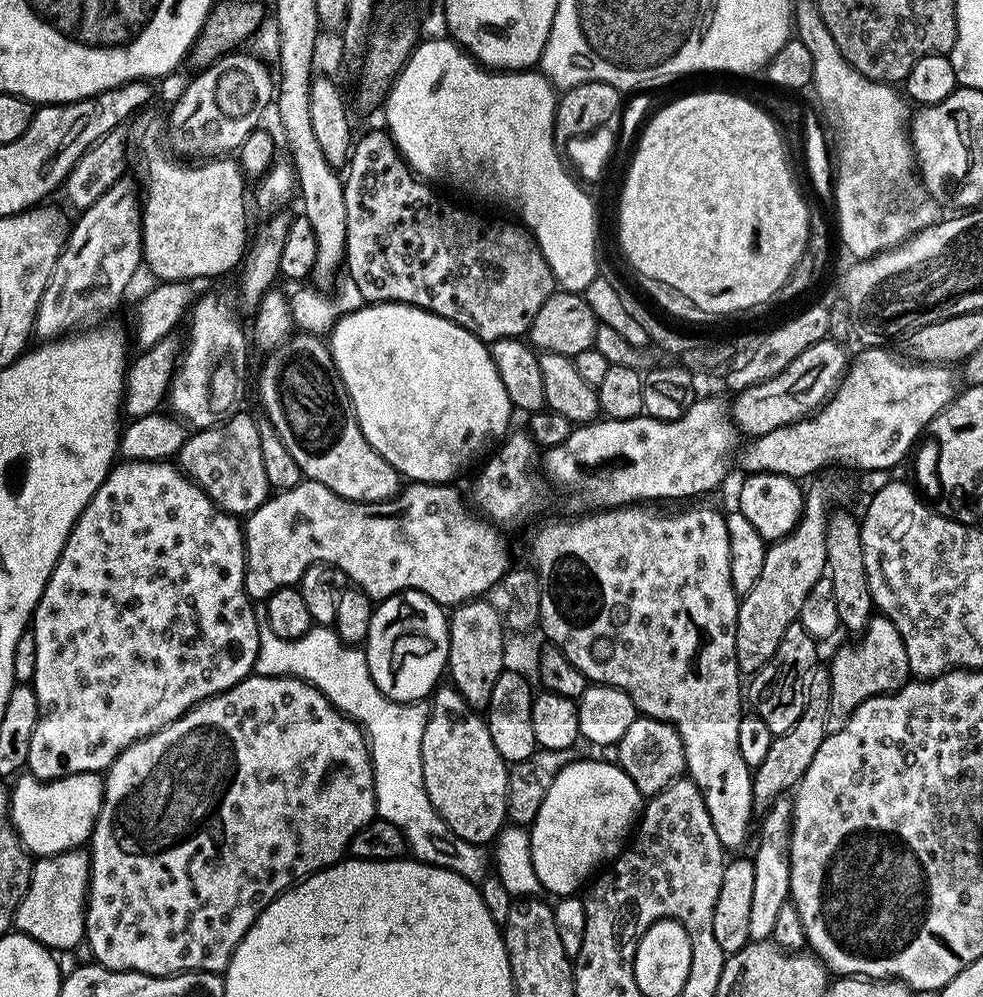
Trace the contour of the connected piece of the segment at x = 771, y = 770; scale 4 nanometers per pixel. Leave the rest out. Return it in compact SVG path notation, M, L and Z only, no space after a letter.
M817 666L812 670L810 695L807 697L802 718L798 718L798 722L794 722L794 726L786 734L773 739L766 758L755 767L752 778L752 803L757 809L767 809L776 799L795 789L800 783L810 762L814 762L814 754L818 754L818 746L822 746L825 736L829 735L828 711L833 711L833 708L832 673L827 667Z

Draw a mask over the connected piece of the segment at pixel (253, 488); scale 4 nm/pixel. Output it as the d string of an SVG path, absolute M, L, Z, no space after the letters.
M237 414L213 428L193 431L178 453L178 464L216 503L217 508L237 518L247 517L260 508L270 495L266 466L262 466L262 438L253 417Z

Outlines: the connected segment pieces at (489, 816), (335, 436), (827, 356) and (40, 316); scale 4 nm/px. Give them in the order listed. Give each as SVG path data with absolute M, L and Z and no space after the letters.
M437 687L430 697L432 712L427 713L422 734L422 772L424 789L432 799L432 806L441 814L460 812L476 800L476 836L475 843L488 846L501 835L500 827L506 824L508 815L508 777L509 765L498 754L490 738L490 730L483 715L477 714L464 703L462 694L455 687Z
M293 334L284 343L271 349L260 368L260 377L255 377L254 392L260 395L263 415L274 426L278 438L290 450L294 462L298 462L301 477L322 482L334 494L347 500L359 500L365 504L377 504L380 500L391 500L402 487L402 477L382 454L370 446L358 426L358 418L352 412L348 391L336 373L332 361L332 349L316 334Z
M825 338L814 342L794 362L790 362L766 382L758 382L749 388L741 388L730 400L730 415L737 429L749 432L752 438L764 436L770 430L778 430L787 424L797 424L799 420L819 412L844 380L844 373L850 367L850 352L836 340Z
M131 179L119 180L98 202L83 209L71 225L68 241L56 259L50 282L42 290L36 311L35 335L47 342L97 325L120 304L124 291L142 268L144 235L140 229L142 200L132 193Z

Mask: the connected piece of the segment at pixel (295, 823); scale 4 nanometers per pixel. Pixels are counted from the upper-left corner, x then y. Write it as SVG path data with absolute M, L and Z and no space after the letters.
M253 674L247 680L238 682L232 688L226 688L219 692L217 696L209 696L201 704L193 704L191 710L186 715L180 716L174 722L170 722L162 730L151 732L148 736L143 736L140 740L135 740L129 744L119 756L111 761L112 769L108 776L103 777L104 781L104 801L100 803L100 813L96 815L96 824L92 828L90 837L90 879L88 882L88 892L86 895L86 939L93 950L93 961L103 968L109 968L115 972L141 972L147 976L174 976L178 972L215 972L223 973L232 961L232 953L240 945L240 939L252 929L252 923L260 917L260 913L275 900L285 890L293 884L301 881L313 872L319 872L328 868L331 864L339 864L345 859L348 852L348 844L372 820L377 819L374 770L372 769L372 755L369 752L369 743L361 729L357 727L351 719L343 715L334 714L334 709L322 693L297 676L261 676Z

